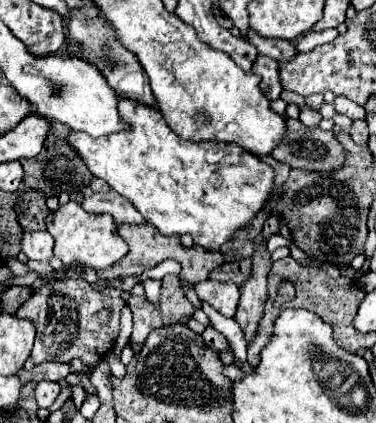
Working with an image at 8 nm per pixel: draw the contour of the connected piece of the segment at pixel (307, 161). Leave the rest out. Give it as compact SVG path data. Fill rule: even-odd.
M287 118L289 136L273 158L307 172L333 172L345 164L345 148L333 132L309 128L301 120Z

